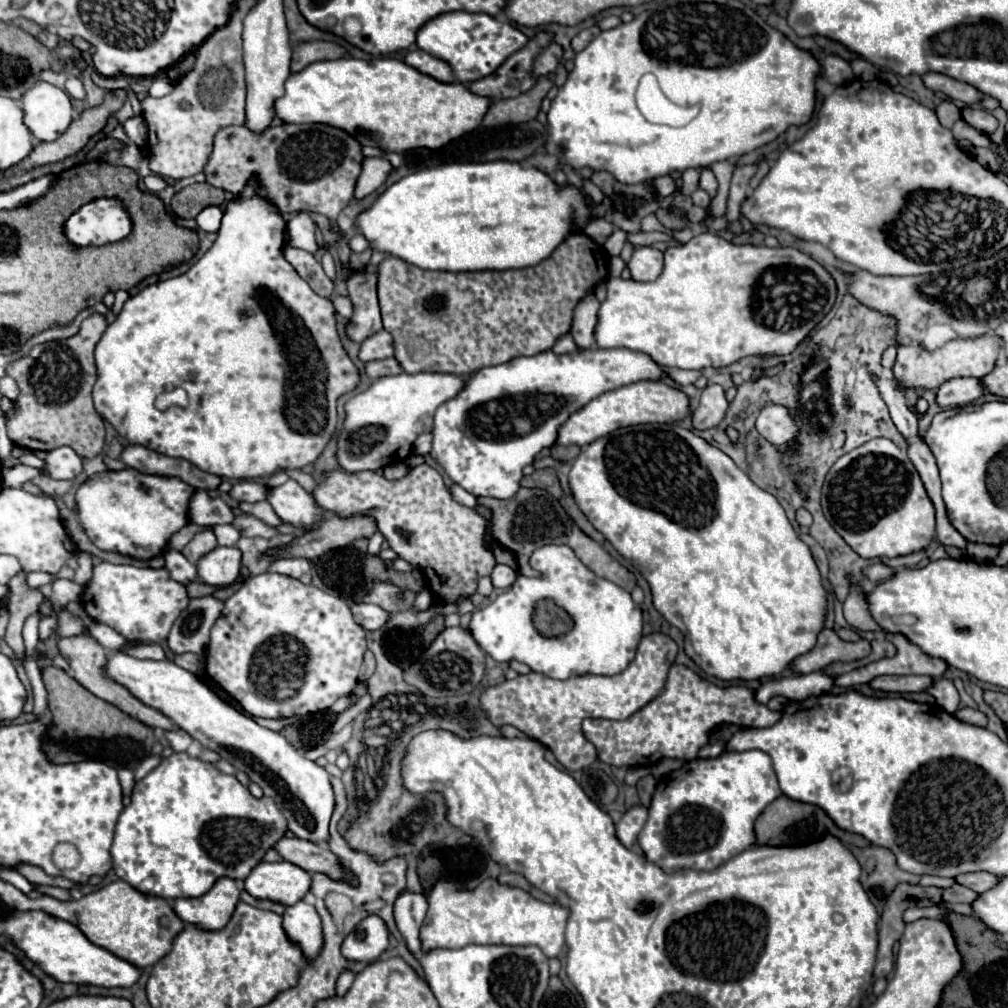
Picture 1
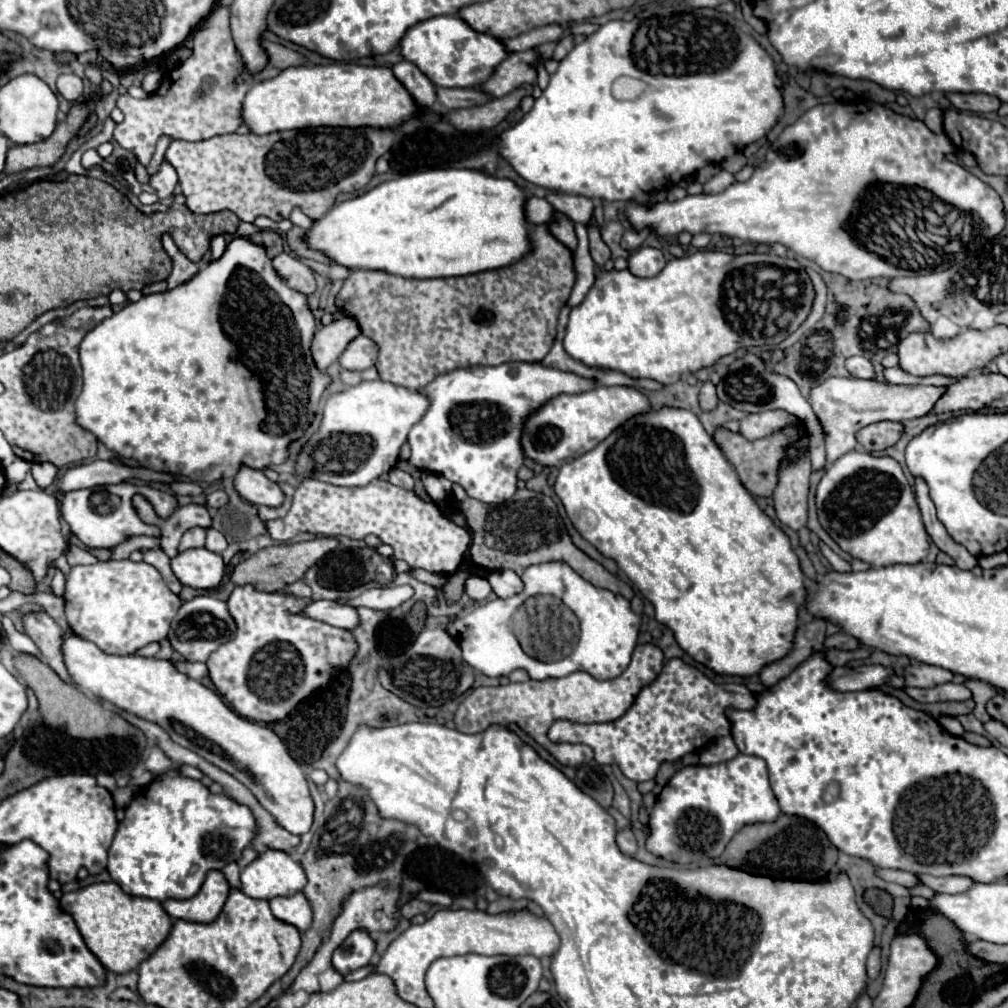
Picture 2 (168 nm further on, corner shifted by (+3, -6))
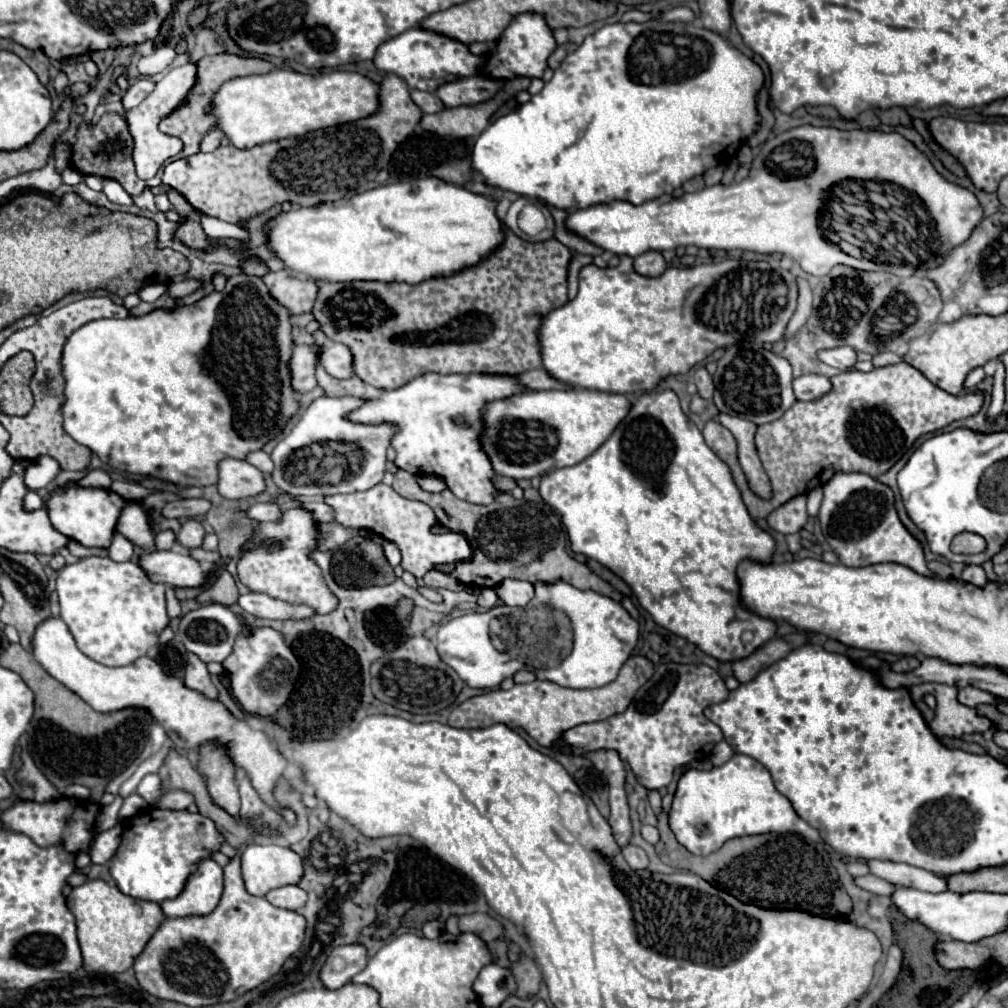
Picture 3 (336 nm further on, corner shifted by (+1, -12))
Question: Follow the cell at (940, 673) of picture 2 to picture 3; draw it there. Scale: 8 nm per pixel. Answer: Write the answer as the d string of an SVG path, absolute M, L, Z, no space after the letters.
M927 682L911 688L913 700L923 698L923 694L933 694L937 698L935 718L929 724L931 732L937 738L941 736L961 738L963 734L983 734L993 726L991 720L987 716L979 716L975 708L967 708L965 704L959 704L955 686Z

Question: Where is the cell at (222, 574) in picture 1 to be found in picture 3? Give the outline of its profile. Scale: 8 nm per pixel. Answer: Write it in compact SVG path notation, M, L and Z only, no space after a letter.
M173 550L143 552L137 564L143 568L143 572L147 572L151 582L163 582L173 588L201 586L205 582L205 570L199 566L199 562Z

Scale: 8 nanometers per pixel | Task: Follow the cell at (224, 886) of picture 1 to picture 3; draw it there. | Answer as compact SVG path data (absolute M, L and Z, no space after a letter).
M201 860L199 868L187 878L183 892L177 898L163 900L159 906L165 916L209 914L217 906L223 892L223 868L213 860Z

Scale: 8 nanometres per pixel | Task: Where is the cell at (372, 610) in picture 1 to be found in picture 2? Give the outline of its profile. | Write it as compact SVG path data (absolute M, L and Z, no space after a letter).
M315 600L305 608L305 614L321 620L325 624L337 626L337 628L347 628L353 630L359 626L359 614L357 608L347 606L347 604L337 604L331 600Z

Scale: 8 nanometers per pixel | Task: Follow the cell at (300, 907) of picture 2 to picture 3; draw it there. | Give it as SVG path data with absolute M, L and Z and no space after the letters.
M281 886L281 888L267 892L265 898L279 908L301 912L301 908L307 902L307 892L303 892L303 888L299 888L299 886Z

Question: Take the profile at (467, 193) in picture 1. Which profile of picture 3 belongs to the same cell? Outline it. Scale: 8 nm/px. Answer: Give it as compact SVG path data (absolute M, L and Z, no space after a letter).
M413 178L385 184L351 198L279 212L275 218L269 218L263 224L263 232L267 236L265 246L285 264L287 270L303 274L315 282L379 280L419 284L423 280L449 276L463 270L465 266L477 264L503 242L503 230L495 214L495 202L461 186L447 184L439 178Z

